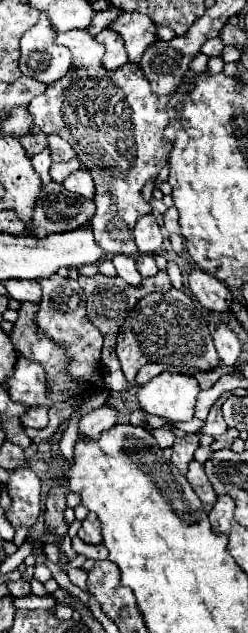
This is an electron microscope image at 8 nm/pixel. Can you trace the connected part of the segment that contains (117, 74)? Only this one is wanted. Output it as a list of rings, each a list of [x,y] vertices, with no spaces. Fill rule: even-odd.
[[[73,29],[67,33],[57,33],[57,43],[71,49],[75,67],[57,83],[47,85],[47,91],[37,99],[33,99],[27,109],[33,115],[35,125],[43,133],[61,135],[77,151],[77,157],[85,161],[85,169],[91,173],[97,187],[95,199],[93,199],[97,205],[97,211],[91,219],[97,245],[111,255],[117,255],[117,253],[133,255],[137,253],[137,245],[133,243],[135,221],[141,215],[151,211],[151,205],[141,199],[141,187],[151,177],[155,179],[159,175],[159,171],[167,165],[167,155],[171,151],[171,145],[163,141],[163,131],[169,121],[165,113],[169,97],[157,97],[155,93],[151,93],[151,87],[145,81],[141,69],[133,63],[127,63],[125,67],[114,72],[105,71],[101,67],[101,57],[105,49],[87,31]]]

